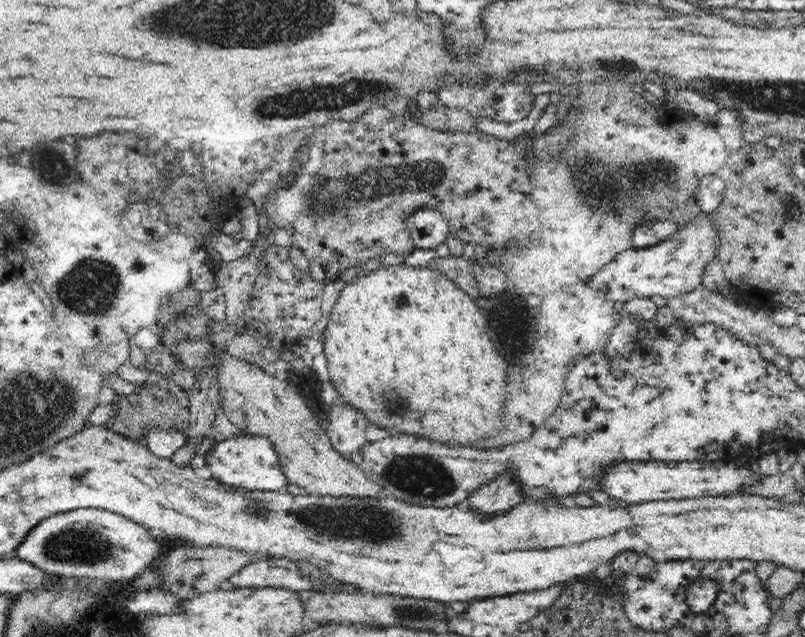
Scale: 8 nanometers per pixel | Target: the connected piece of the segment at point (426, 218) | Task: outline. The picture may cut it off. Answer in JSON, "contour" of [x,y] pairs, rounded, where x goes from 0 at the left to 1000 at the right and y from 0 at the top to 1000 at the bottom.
{"contour":[[[528,328],[504,345],[514,391],[534,396],[545,392],[553,396],[558,386],[560,358],[549,336]]]}

